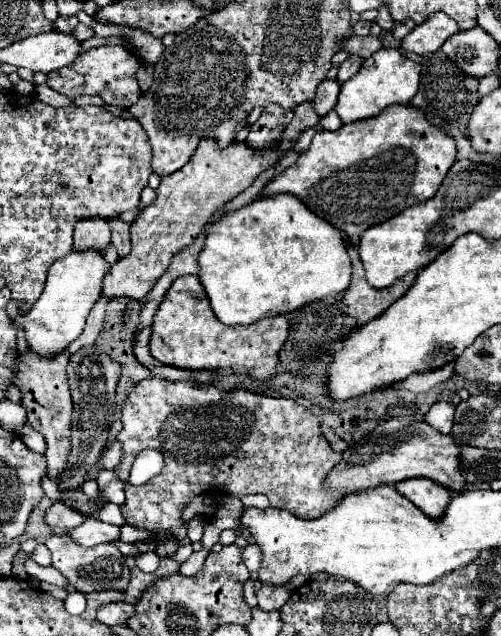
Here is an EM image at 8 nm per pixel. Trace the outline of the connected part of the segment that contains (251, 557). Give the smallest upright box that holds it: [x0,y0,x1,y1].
[243,545,262,573]

